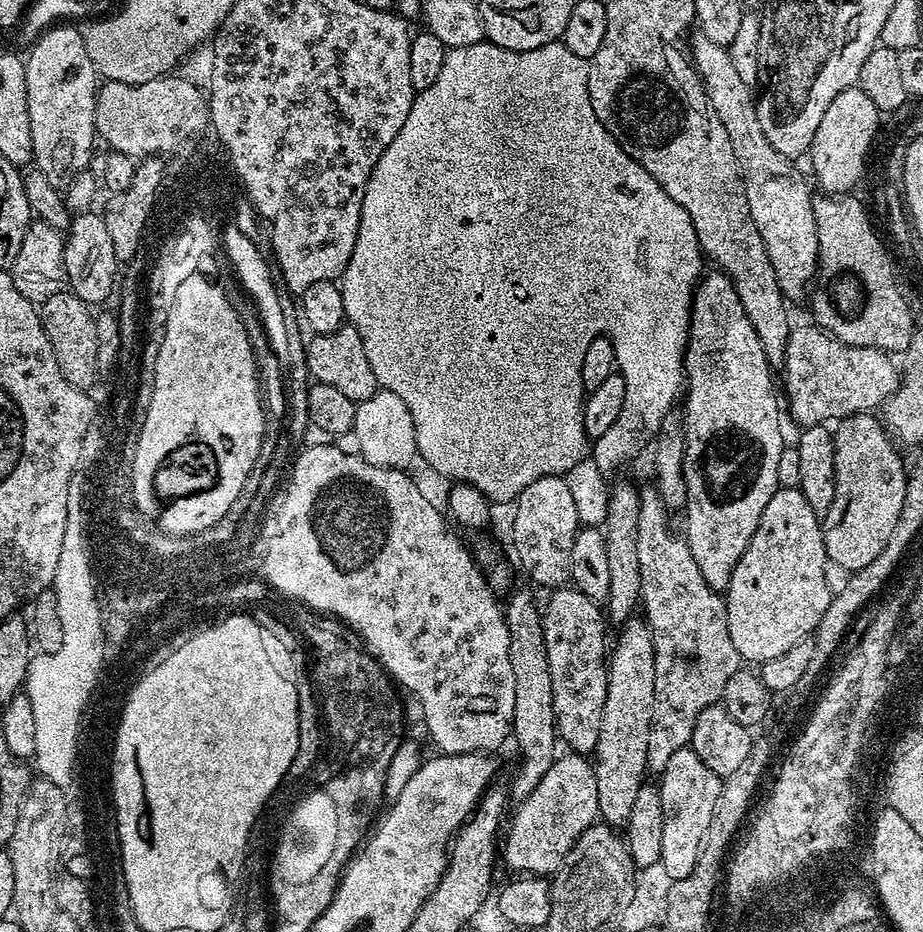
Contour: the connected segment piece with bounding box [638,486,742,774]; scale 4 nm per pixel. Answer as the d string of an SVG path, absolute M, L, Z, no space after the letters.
M648 486L640 492L640 513L638 514L638 566L640 567L640 598L642 601L643 619L646 621L648 629L652 632L652 645L654 646L654 718L650 718L650 746L646 750L646 758L648 759L648 772L654 774L663 773L666 762L670 762L670 758L678 750L689 747L692 743L692 735L694 734L694 722L698 722L698 714L702 714L702 710L706 710L706 706L721 703L724 691L726 690L726 682L730 682L730 674L741 671L742 661L738 650L734 650L734 642L730 638L730 630L728 629L728 605L725 597L720 595L702 578L702 572L698 570L698 564L694 562L694 556L690 554L688 549L688 541L683 535L674 533L668 529L669 509L664 507L664 503L660 501L660 493L655 487Z

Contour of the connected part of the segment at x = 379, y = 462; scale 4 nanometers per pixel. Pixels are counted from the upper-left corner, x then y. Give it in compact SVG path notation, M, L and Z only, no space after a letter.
M377 390L370 398L359 401L356 406L356 421L352 427L358 455L370 462L370 466L379 468L411 469L412 463L417 463L416 435L414 428L416 420L410 418L410 410L406 410L406 401L399 393Z

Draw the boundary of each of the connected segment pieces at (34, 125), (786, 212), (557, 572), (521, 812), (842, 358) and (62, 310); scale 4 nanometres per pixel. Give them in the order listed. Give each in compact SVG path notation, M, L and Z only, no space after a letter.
M58 24L49 27L31 45L29 56L24 60L26 74L26 102L30 114L30 138L32 139L32 159L34 168L46 176L47 181L59 190L67 190L77 176L92 160L92 143L97 143L96 135L96 93L98 73L94 62L86 53L83 33L72 24Z
M699 30L693 31L691 33L691 36L692 36L692 60L694 63L696 63L696 72L698 75L700 75L701 82L704 83L705 94L708 95L705 96L706 103L708 103L711 106L711 108L714 110L714 114L718 118L718 122L722 122L722 127L726 130L726 135L730 138L730 146L732 147L732 149L734 149L734 158L738 162L738 170L740 171L740 177L742 178L742 186L744 187L744 193L746 194L746 202L750 202L750 218L754 218L754 226L758 226L758 234L762 234L762 242L766 242L766 254L770 254L770 263L774 265L774 274L778 274L778 286L783 290L785 297L787 297L789 301L800 300L803 298L803 296L805 299L806 293L809 291L810 285L813 283L813 281L815 281L818 275L818 265L820 263L820 259L818 258L818 234L816 233L816 227L814 226L814 206L812 205L812 198L814 195L813 185L810 183L810 180L809 180L810 185L808 185L807 178L804 177L803 174L800 173L799 170L796 169L794 165L792 165L795 163L793 163L793 161L789 159L789 157L783 156L782 154L778 154L778 150L774 150L774 146L770 146L770 142L767 141L766 139L766 134L762 134L762 126L759 125L758 123L758 110L756 109L756 96L754 95L753 85L747 84L746 82L742 82L742 78L740 77L740 75L738 75L738 70L734 70L734 62L731 61L731 54L729 52L729 49L727 47L719 45L717 42L710 42L710 40L704 37Z
M562 476L529 480L514 501L512 512L512 548L520 568L536 584L555 590L569 583L570 554L576 533L582 525L574 510L573 497Z
M567 754L568 756L561 755L558 759L552 763L550 766L550 770L546 770L546 774L542 778L542 782L538 782L538 786L534 786L534 790L530 794L530 798L526 798L525 800L519 801L518 807L520 808L516 812L516 817L512 820L512 825L507 825L506 828L506 836L508 832L508 841L503 841L502 844L502 860L505 860L506 863L509 864L510 867L513 868L513 873L516 874L527 874L530 876L542 876L545 878L551 877L555 874L558 869L562 866L562 862L566 858L566 854L569 850L574 846L574 842L579 838L579 836L586 831L590 825L597 823L598 813L600 811L600 807L598 806L598 786L596 785L596 769L593 767L591 763L588 764L583 755L580 754Z
M814 324L793 327L784 355L782 392L791 416L808 427L828 420L841 420L881 407L900 385L899 367L889 353L874 347L856 347L819 329Z
M65 290L54 294L54 298L46 298L39 305L38 311L46 330L46 338L50 338L58 370L62 370L66 382L75 388L92 390L96 384L96 367L100 364L100 336L96 333L93 309L83 304L71 290Z

